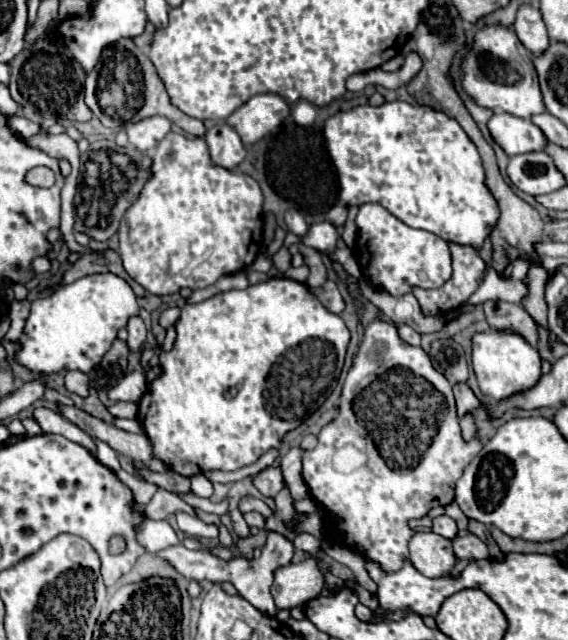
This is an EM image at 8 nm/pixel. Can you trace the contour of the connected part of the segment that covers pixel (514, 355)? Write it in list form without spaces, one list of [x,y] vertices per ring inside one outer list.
[[[489,329],[485,333],[475,333],[473,339],[473,371],[477,375],[483,395],[499,401],[511,393],[529,389],[541,377],[541,357],[535,347],[531,347],[519,333],[511,329]]]

